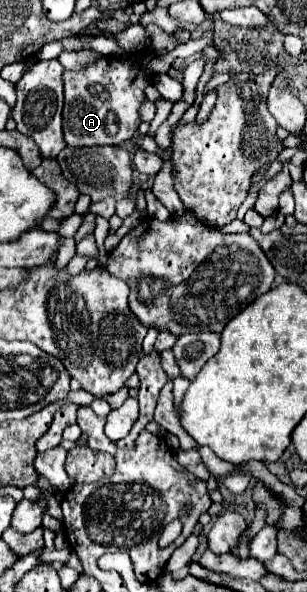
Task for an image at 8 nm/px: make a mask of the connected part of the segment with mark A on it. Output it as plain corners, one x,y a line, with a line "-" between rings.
124,54
120,58
104,56
82,72
64,72
64,140
70,148
120,146
138,132
142,122
140,108
146,102
144,88
152,84
150,78
154,78
156,72
142,54
136,54
136,58

